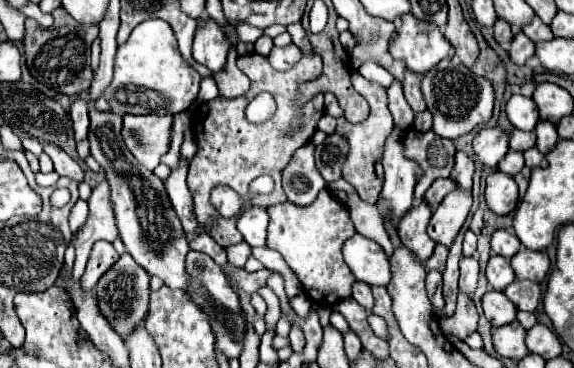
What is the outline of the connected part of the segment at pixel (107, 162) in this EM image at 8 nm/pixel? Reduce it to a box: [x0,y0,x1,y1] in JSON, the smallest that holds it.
[90,110,190,292]

